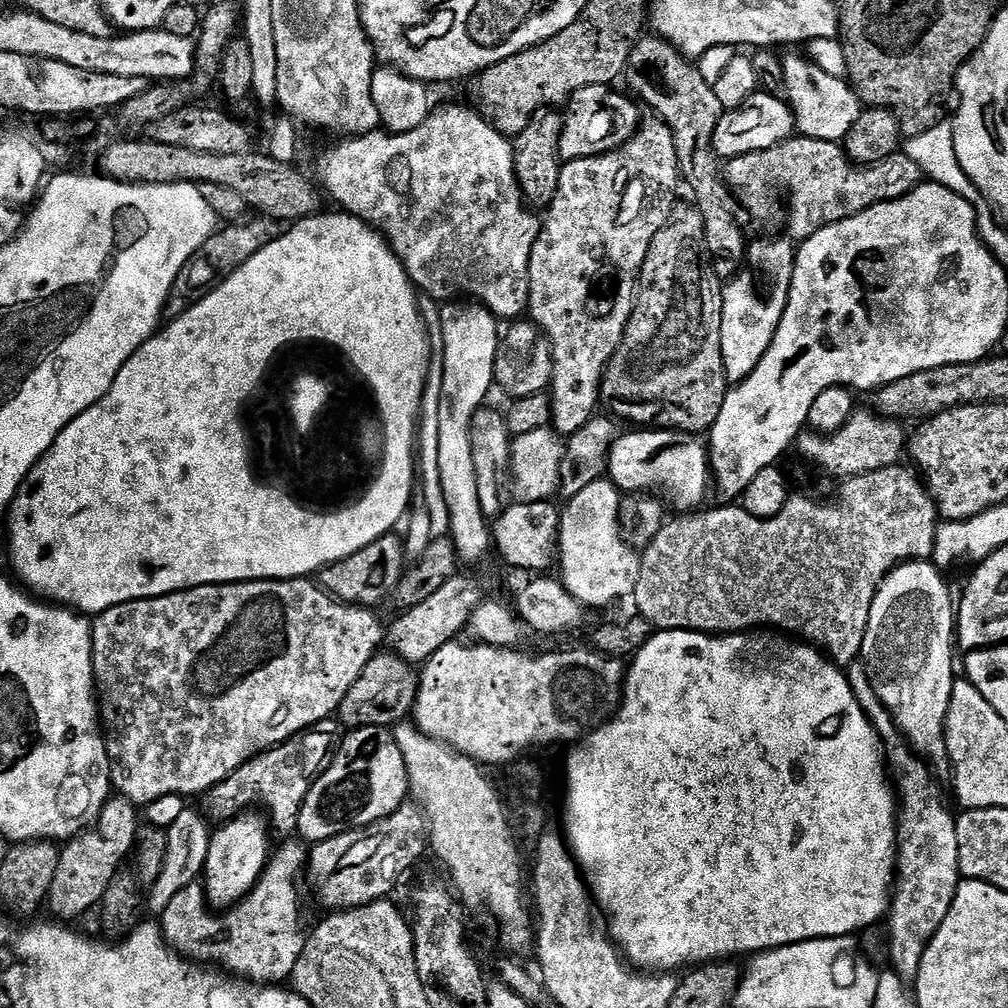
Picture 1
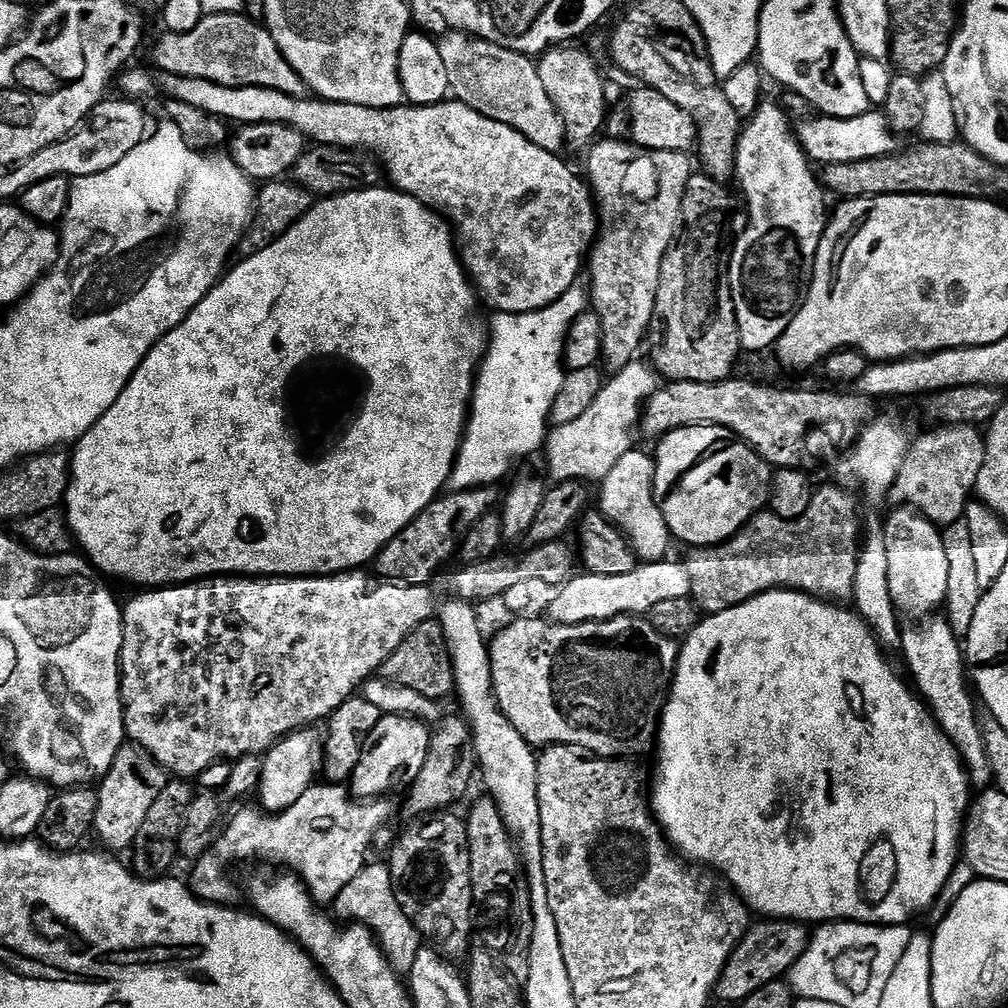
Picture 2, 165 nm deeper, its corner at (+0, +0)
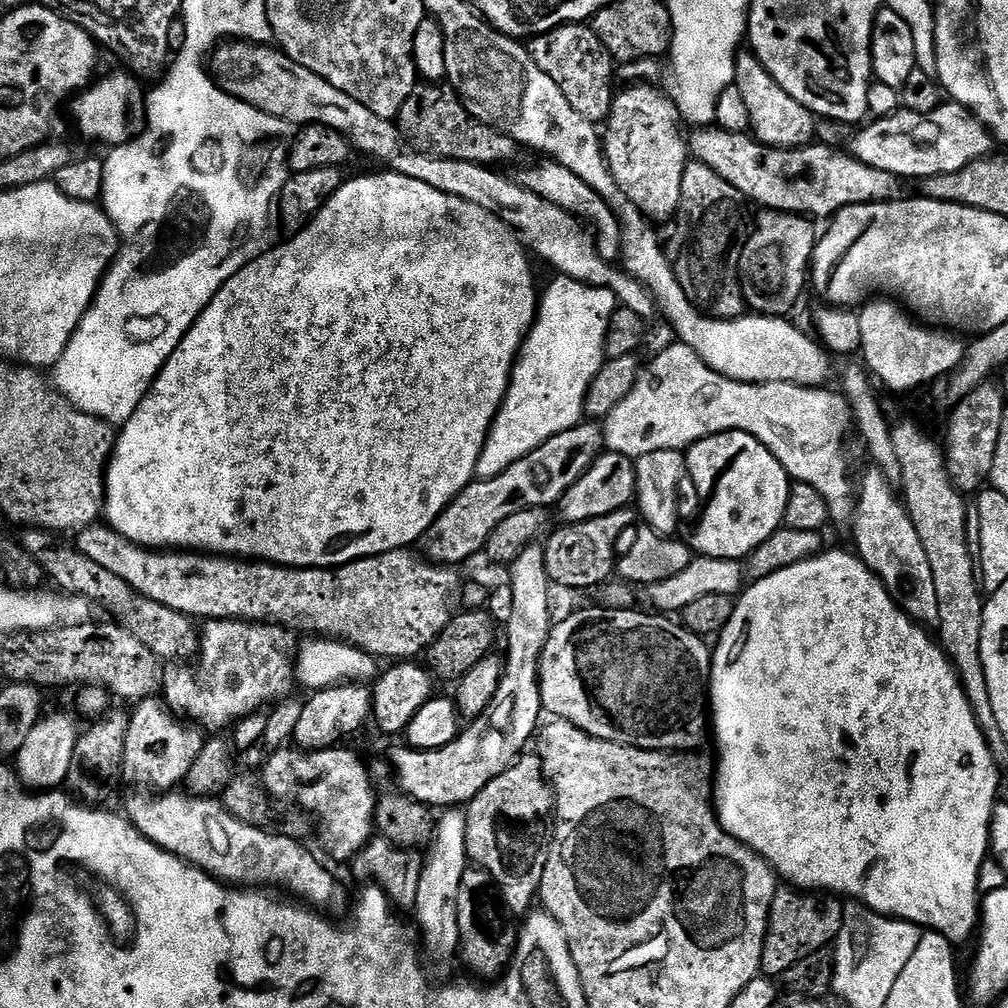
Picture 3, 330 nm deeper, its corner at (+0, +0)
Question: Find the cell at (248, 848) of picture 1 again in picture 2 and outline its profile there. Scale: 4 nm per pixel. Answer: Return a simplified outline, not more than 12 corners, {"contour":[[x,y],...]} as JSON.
{"contour":[[299,728],[269,748],[259,807],[286,810],[317,783],[326,736]]}

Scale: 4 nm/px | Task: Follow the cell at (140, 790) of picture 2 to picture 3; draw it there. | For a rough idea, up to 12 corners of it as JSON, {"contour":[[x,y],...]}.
{"contour":[[163,699],[135,705],[122,776],[144,790],[188,779],[205,733]]}

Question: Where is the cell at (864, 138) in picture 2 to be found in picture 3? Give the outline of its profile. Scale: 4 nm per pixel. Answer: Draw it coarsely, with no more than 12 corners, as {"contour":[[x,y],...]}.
{"contour":[[946,102],[865,123],[850,154],[897,178],[950,174],[992,133]]}

